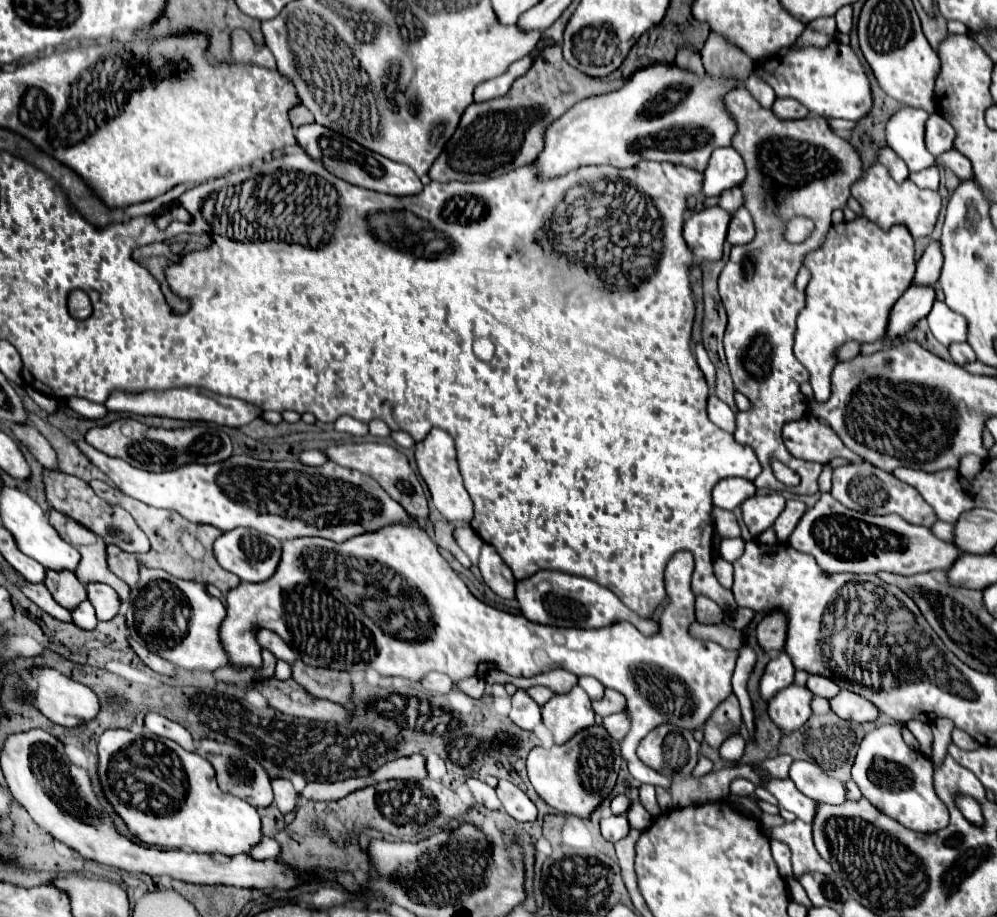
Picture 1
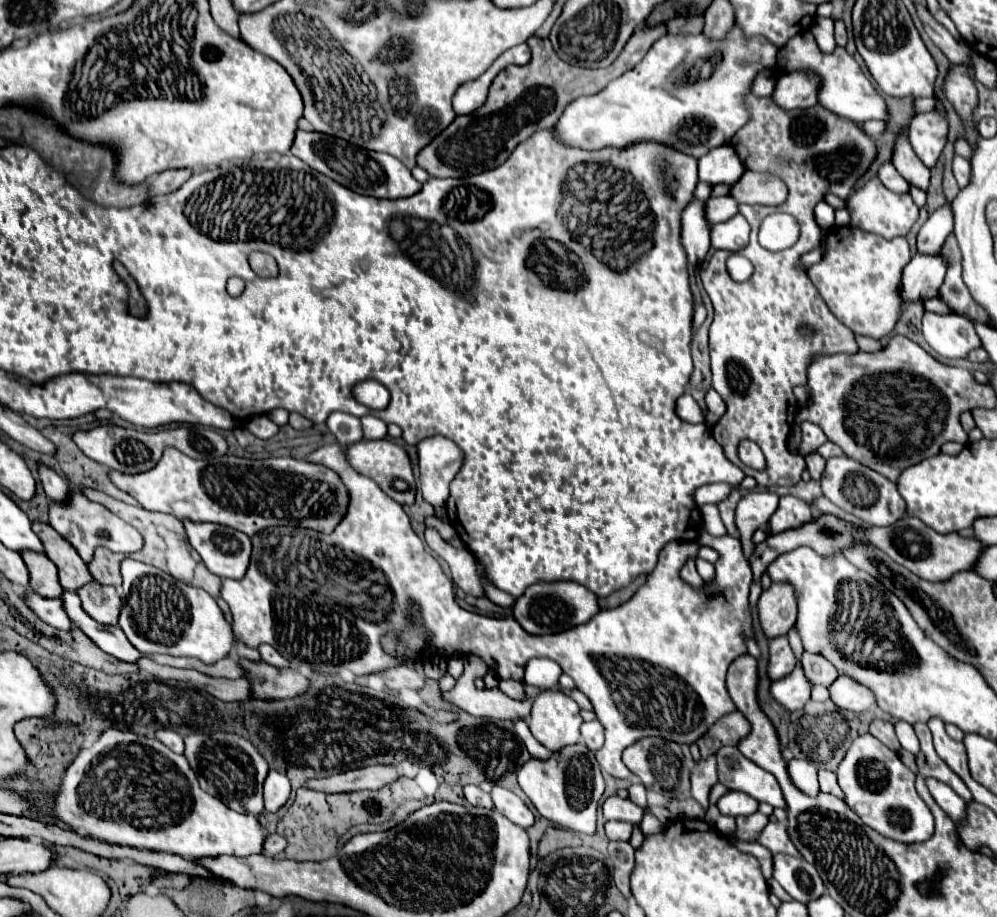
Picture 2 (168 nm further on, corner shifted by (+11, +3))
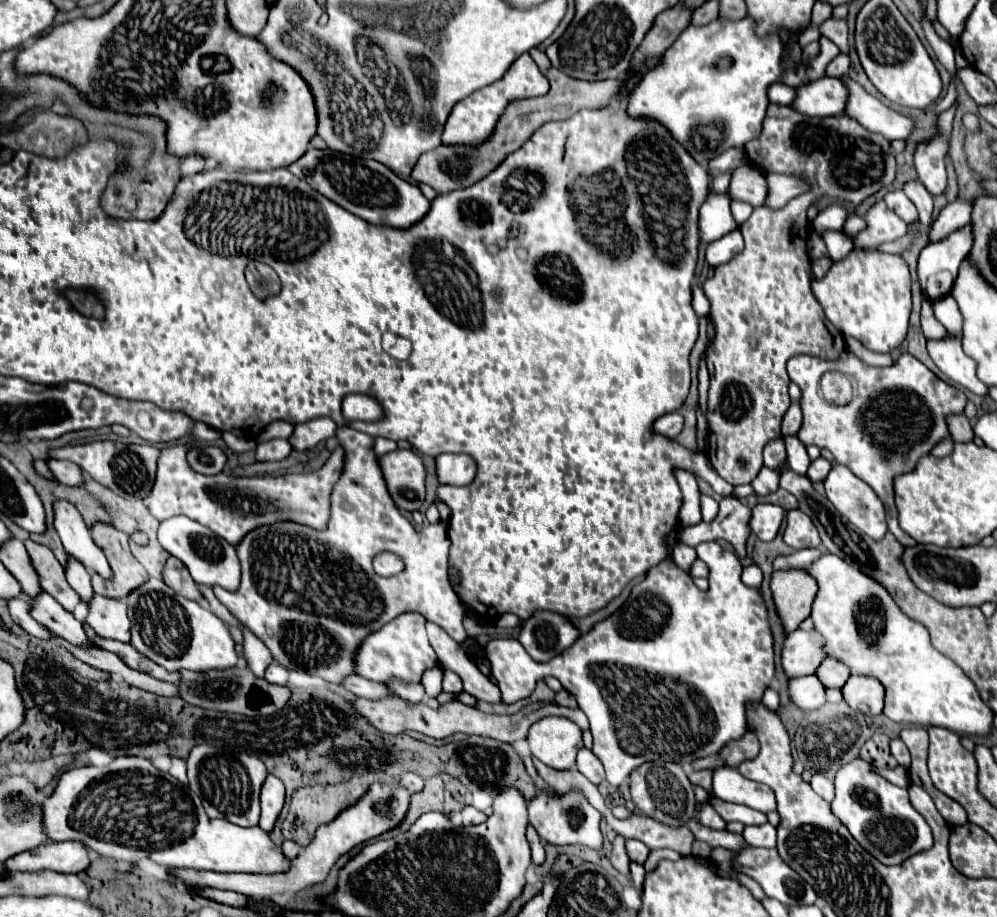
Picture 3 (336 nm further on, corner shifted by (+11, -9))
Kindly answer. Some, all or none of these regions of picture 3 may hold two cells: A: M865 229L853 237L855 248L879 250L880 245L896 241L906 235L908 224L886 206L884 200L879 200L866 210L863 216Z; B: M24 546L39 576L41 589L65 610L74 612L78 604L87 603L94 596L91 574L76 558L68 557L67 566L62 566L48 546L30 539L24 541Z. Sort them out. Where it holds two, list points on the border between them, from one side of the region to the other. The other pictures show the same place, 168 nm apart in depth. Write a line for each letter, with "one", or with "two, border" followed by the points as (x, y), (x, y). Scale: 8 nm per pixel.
A: one
B: two, border (65, 566), (65, 579), (79, 596), (81, 603)

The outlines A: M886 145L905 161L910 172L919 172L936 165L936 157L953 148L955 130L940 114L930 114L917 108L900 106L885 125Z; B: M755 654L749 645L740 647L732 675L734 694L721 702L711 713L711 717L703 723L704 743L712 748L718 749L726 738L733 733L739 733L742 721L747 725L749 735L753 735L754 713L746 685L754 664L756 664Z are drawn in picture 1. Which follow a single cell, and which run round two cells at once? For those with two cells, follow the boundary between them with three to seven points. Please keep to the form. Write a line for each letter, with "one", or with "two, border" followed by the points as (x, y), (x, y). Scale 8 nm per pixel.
A: two, border (930, 115), (924, 124), (923, 141), (926, 149), (936, 156)
B: two, border (734, 693), (738, 699), (742, 720)

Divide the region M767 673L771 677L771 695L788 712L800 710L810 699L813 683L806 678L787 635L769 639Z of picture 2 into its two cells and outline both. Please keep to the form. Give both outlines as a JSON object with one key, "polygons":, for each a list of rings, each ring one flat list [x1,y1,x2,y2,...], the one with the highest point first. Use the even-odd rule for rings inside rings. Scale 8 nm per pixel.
{"polygons":[[[787,635,769,639,769,660,767,673,772,681,789,675,794,668,799,666,799,658,796,658]],[[799,665,786,677,772,681,770,691,776,702,788,709,788,712,794,712,806,706,812,687,813,683,809,682]]]}

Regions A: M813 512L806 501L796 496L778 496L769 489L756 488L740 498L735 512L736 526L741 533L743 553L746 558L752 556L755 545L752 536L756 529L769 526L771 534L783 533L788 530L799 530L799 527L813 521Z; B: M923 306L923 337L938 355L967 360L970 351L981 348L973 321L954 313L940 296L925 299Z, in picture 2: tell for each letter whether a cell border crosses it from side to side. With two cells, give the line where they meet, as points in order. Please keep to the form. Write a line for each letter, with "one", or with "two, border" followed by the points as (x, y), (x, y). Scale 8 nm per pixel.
A: two, border (779, 496), (777, 507), (769, 518), (768, 524)
B: two, border (925, 312), (930, 311), (937, 314), (953, 312)

